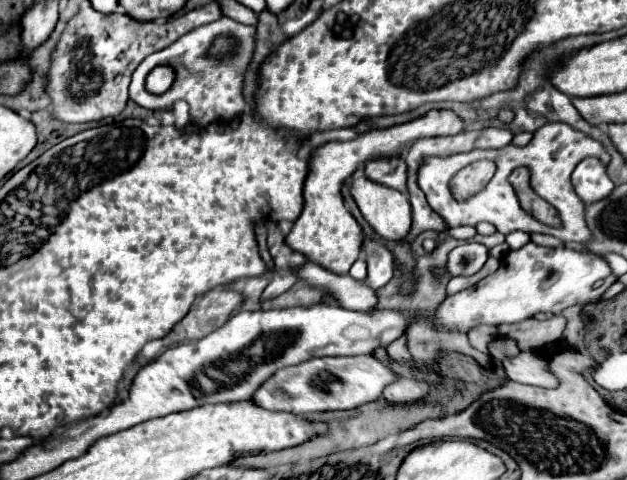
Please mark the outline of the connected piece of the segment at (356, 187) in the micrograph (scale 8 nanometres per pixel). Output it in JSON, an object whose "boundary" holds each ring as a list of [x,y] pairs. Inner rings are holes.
{"boundary":[[[357,177],[351,183],[351,197],[361,215],[377,235],[387,241],[407,235],[411,229],[411,205],[407,195],[379,185],[367,177]]]}

